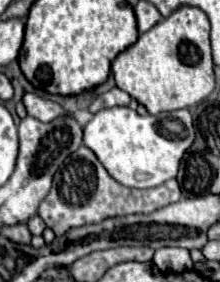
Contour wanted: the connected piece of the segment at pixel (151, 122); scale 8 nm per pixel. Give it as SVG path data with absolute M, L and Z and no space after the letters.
M131 108L99 110L83 130L83 142L95 152L105 170L123 186L155 188L177 176L183 154L195 142L195 128L189 110L139 116Z

